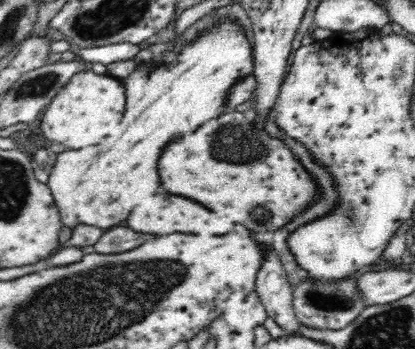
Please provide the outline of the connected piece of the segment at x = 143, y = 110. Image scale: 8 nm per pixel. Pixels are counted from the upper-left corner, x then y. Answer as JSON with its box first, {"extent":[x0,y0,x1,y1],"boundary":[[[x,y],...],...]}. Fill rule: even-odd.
{"extent":[46,18,252,230],"boundary":[[[228,18],[221,20],[217,28],[203,33],[193,44],[185,45],[180,52],[174,50],[155,62],[137,64],[129,77],[120,79],[125,90],[125,107],[117,117],[119,123],[115,123],[115,129],[95,145],[59,153],[49,171],[46,185],[55,200],[62,226],[74,229],[75,225],[95,225],[103,230],[125,221],[129,213],[103,213],[103,207],[105,211],[131,211],[141,203],[143,193],[153,195],[159,189],[157,161],[165,145],[179,135],[191,135],[195,127],[223,114],[225,93],[237,81],[237,77],[251,75],[251,71],[252,49],[245,38],[245,31]]]}

